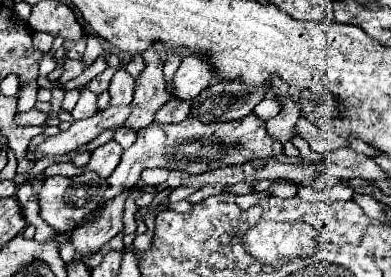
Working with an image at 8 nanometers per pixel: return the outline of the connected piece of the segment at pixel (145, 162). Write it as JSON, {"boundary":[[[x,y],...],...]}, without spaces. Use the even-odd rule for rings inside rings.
{"boundary":[[[255,113],[243,117],[241,121],[235,121],[235,123],[205,125],[193,117],[189,117],[181,123],[173,123],[173,125],[153,121],[151,125],[143,127],[143,131],[137,133],[137,141],[129,149],[123,151],[121,163],[107,179],[109,189],[105,191],[101,205],[105,201],[109,201],[111,197],[119,195],[123,189],[135,187],[139,181],[141,169],[147,169],[147,167],[181,169],[181,171],[197,175],[197,173],[205,173],[205,171],[229,167],[229,165],[243,165],[251,159],[267,159],[281,151],[283,151],[281,141],[277,141],[273,137],[269,139],[269,133],[265,131],[265,123]],[[241,159],[247,159],[247,161],[241,161]]]}

